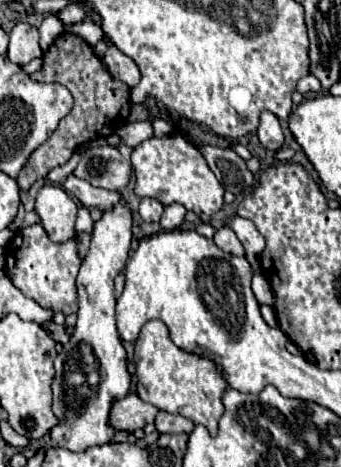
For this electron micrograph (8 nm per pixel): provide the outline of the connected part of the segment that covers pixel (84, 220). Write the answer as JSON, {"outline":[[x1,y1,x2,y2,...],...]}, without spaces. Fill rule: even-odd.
{"outline":[[79,204,79,212,77,212,77,224,75,224,75,232,93,232,93,218,89,216,89,210,85,206]]}

